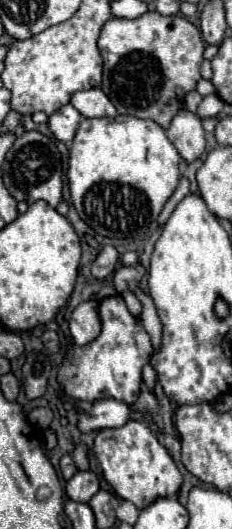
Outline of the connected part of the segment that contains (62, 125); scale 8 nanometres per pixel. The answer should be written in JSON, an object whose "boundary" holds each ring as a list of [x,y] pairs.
{"boundary":[[[66,104],[62,106],[58,112],[50,114],[48,118],[48,126],[52,130],[52,134],[60,140],[60,142],[70,142],[78,130],[78,124],[82,120],[82,114],[72,106]]]}

